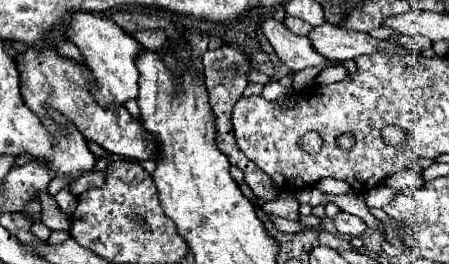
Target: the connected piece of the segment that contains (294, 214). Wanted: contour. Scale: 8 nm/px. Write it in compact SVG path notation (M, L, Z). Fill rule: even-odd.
M294 195L286 197L286 199L276 199L276 201L268 201L262 205L262 211L268 213L268 215L274 215L274 217L284 217L284 219L292 219L292 221L298 221L300 213L298 213L298 201Z

